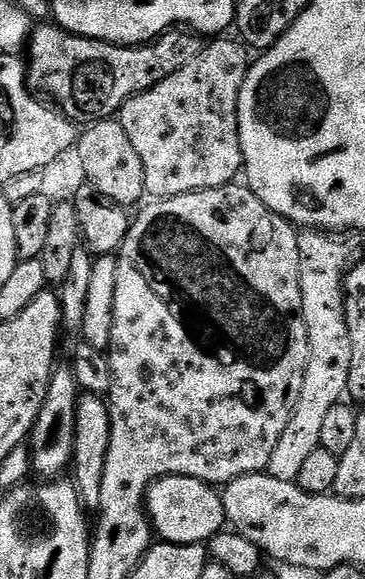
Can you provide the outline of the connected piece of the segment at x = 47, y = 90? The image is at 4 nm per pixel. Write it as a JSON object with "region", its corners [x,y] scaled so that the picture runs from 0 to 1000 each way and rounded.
{"region":[[[112,38],[77,67],[74,143],[93,161],[132,169],[192,207],[241,218],[263,207],[318,202],[362,166],[422,152],[447,135],[468,135],[479,121],[501,121],[512,107],[545,100],[562,79],[564,71],[542,57],[504,45],[468,48],[395,79],[334,79],[203,62],[153,40]]]}

